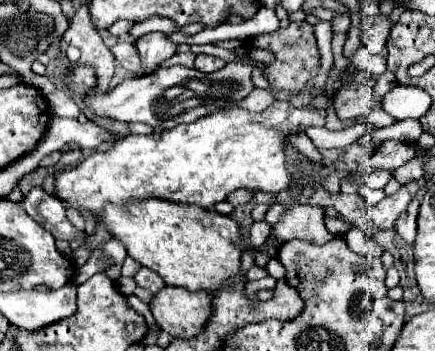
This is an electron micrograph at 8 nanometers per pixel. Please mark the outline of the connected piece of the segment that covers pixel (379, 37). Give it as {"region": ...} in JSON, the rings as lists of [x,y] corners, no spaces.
{"region":[[[361,16],[361,40],[373,54],[379,54],[385,48],[389,30],[391,30],[389,18]]]}

